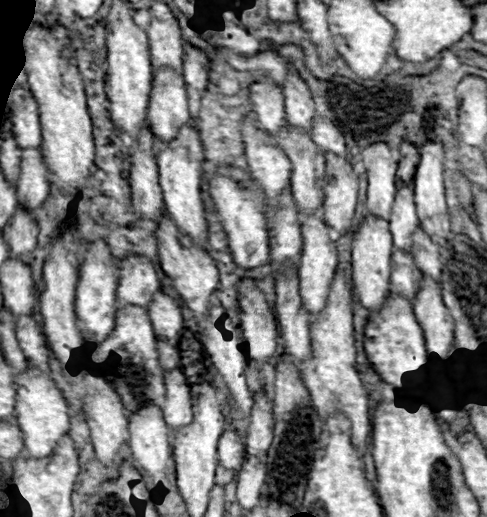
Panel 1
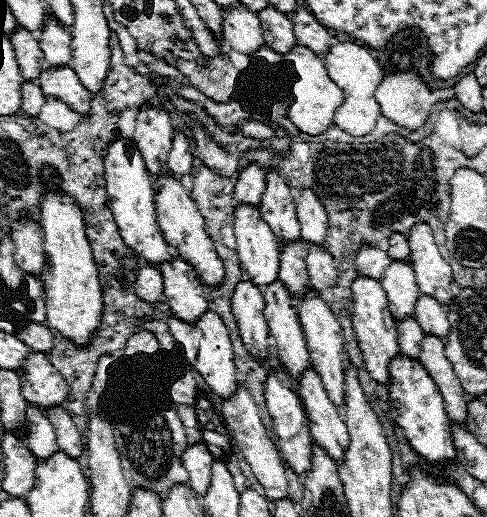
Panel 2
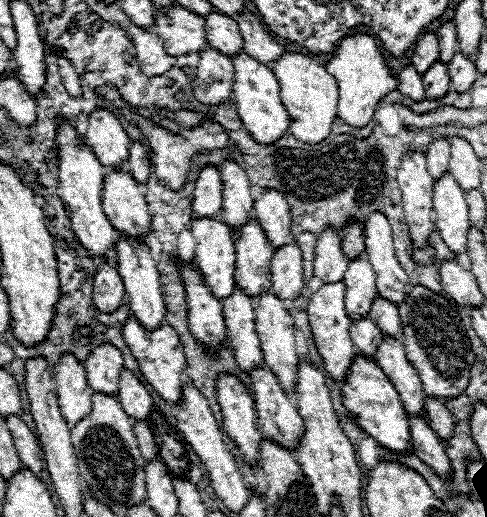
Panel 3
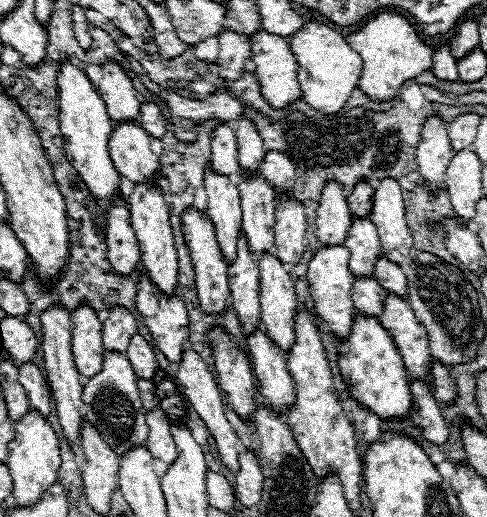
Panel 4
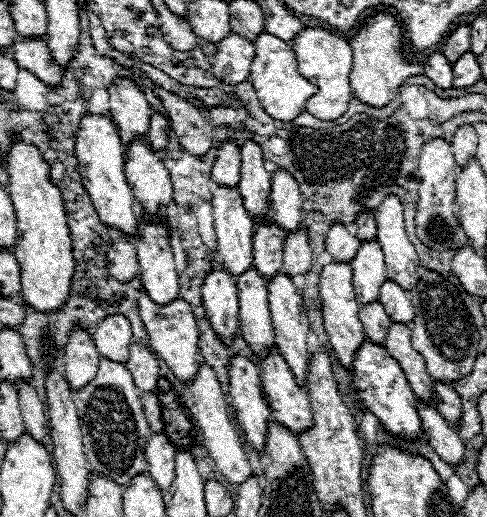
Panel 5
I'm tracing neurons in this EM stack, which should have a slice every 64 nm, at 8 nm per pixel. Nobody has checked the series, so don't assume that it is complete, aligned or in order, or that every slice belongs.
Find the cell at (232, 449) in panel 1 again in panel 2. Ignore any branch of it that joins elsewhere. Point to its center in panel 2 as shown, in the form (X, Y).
(255, 513)

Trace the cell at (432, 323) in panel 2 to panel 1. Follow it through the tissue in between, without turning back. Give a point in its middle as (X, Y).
(425, 250)

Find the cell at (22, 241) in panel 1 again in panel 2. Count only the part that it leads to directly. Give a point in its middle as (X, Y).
(37, 336)

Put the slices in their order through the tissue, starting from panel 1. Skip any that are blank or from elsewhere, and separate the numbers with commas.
1, 4, 3, 5, 2

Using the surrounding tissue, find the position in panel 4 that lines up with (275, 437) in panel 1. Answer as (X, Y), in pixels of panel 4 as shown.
(266, 480)

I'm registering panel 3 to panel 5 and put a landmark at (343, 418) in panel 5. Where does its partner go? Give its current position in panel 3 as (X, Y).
(341, 445)

